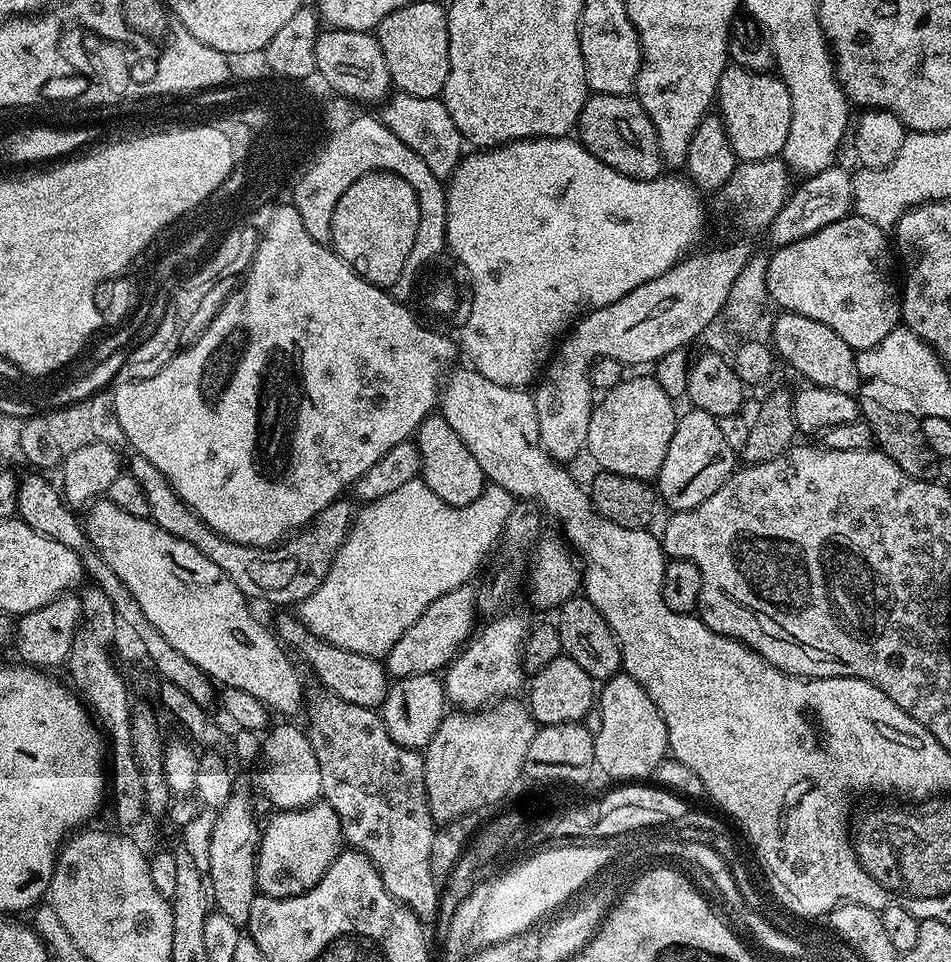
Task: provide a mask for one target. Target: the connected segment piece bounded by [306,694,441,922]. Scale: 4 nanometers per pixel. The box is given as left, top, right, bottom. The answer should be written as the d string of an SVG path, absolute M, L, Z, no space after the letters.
M331 694L323 695L306 708L308 740L314 746L318 770L322 770L323 803L339 814L345 841L355 851L370 858L390 895L407 906L421 922L435 921L440 910L441 889L437 877L432 875L430 850L436 832L426 794L423 755L415 748L397 746L377 709L354 706L354 702L346 702Z

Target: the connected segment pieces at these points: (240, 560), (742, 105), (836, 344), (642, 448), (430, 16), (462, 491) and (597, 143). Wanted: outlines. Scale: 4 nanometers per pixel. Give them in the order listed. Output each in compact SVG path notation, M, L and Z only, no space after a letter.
M133 455L132 468L130 474L138 478L138 484L142 490L146 490L146 498L150 502L150 518L162 530L190 542L218 570L222 570L238 586L238 590L249 598L260 595L268 604L292 604L299 606L322 582L328 577L330 566L338 554L338 550L343 546L344 539L348 536L350 527L350 512L344 502L332 504L325 512L316 517L307 528L295 533L291 538L270 548L251 548L238 542L230 542L222 538L206 522L202 522L200 517L188 507L186 502L170 486L170 482L146 458Z
M729 66L724 69L718 93L718 115L724 122L724 133L730 138L730 146L741 161L766 160L779 157L786 146L786 134L790 134L792 111L790 90L780 81L779 75L768 72L749 72L747 68Z
M793 312L779 313L772 328L772 341L775 353L783 358L811 385L819 388L839 390L857 395L862 377L858 370L855 349L843 342L825 323L816 322L805 315Z
M629 375L621 380L618 386L603 393L593 407L586 452L600 463L599 467L603 471L652 482L660 475L662 462L666 459L666 450L670 447L670 438L674 438L678 411L676 412L675 406L672 405L675 404L673 397L666 394L666 390L655 375L631 376Z
M409 2L394 10L374 29L392 84L401 92L430 98L441 91L448 73L448 13L436 4Z
M433 414L425 418L420 423L420 429L416 431L414 443L420 450L420 476L442 502L450 506L470 506L484 493L486 487L486 477L482 466L474 459L474 454L466 447L466 442L450 430L448 423L444 421L443 416Z
M601 92L589 95L582 106L578 139L586 150L590 150L590 154L594 154L594 158L606 162L606 166L618 170L618 174L628 176L631 180L654 180L665 171L654 122L650 122L635 95L619 96Z

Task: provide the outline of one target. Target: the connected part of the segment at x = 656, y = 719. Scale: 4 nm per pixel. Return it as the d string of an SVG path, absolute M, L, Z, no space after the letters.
M617 674L610 679L603 681L602 687L598 692L598 707L602 712L602 730L599 730L596 735L596 766L602 773L605 772L608 776L613 776L616 782L640 782L645 778L651 777L656 771L656 767L662 763L669 755L670 749L668 746L668 727L666 722L662 722L662 714L658 714L658 706L654 706L654 702L650 702L650 694L646 694L646 690L642 690L642 686L638 686L638 682L634 682L634 678L630 678L627 674Z

